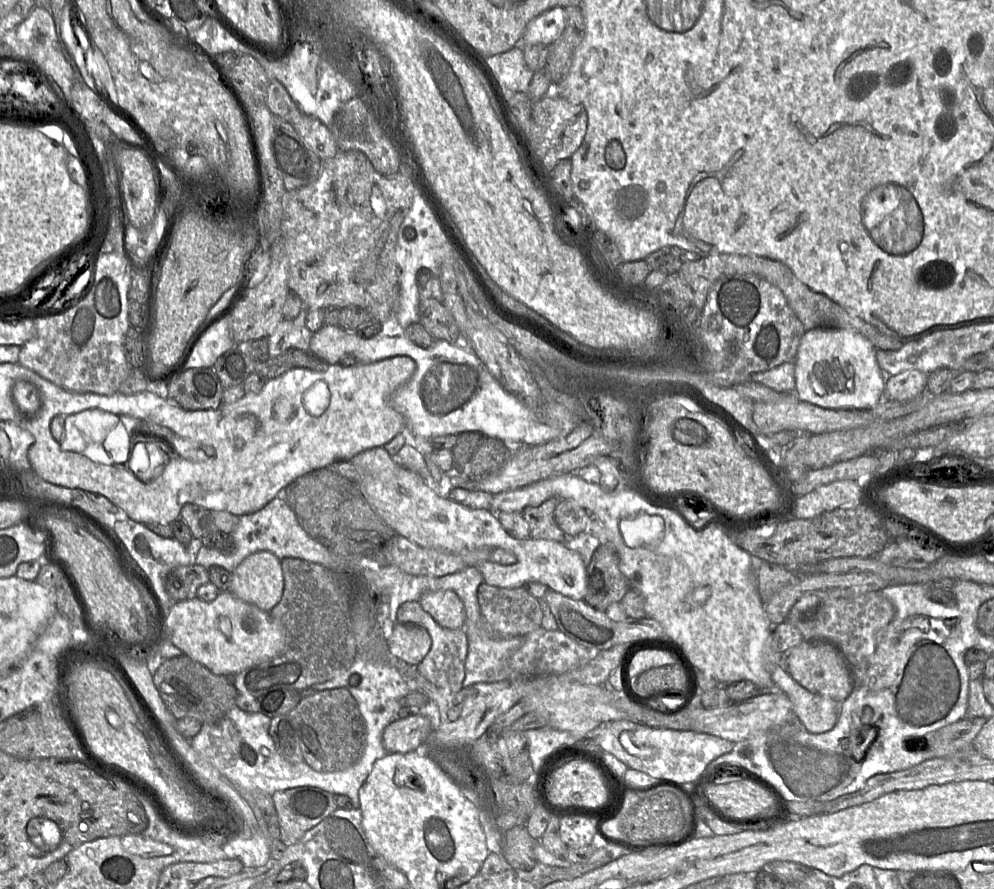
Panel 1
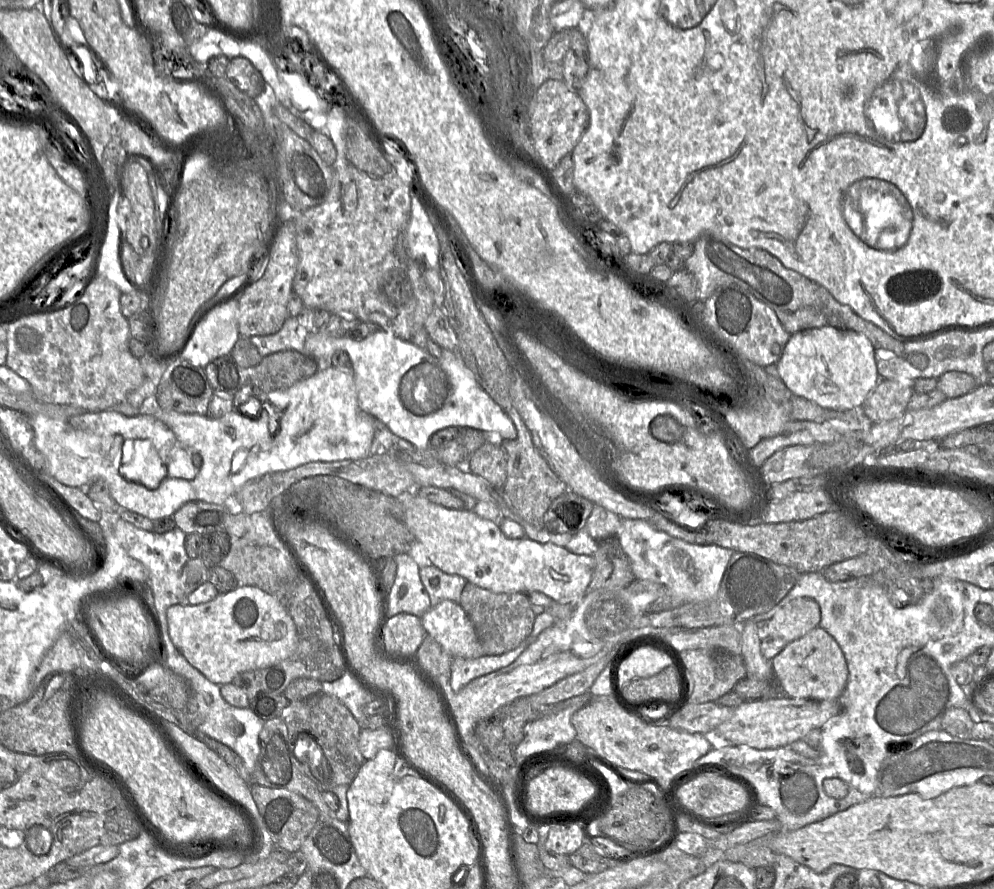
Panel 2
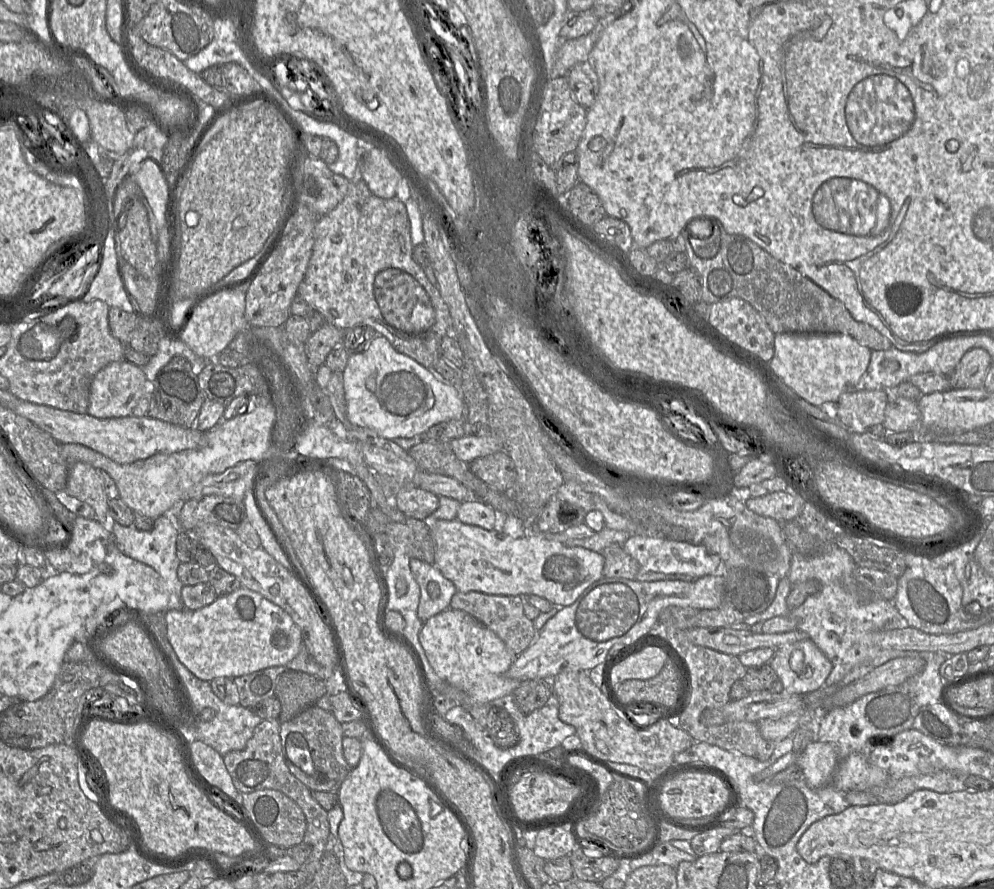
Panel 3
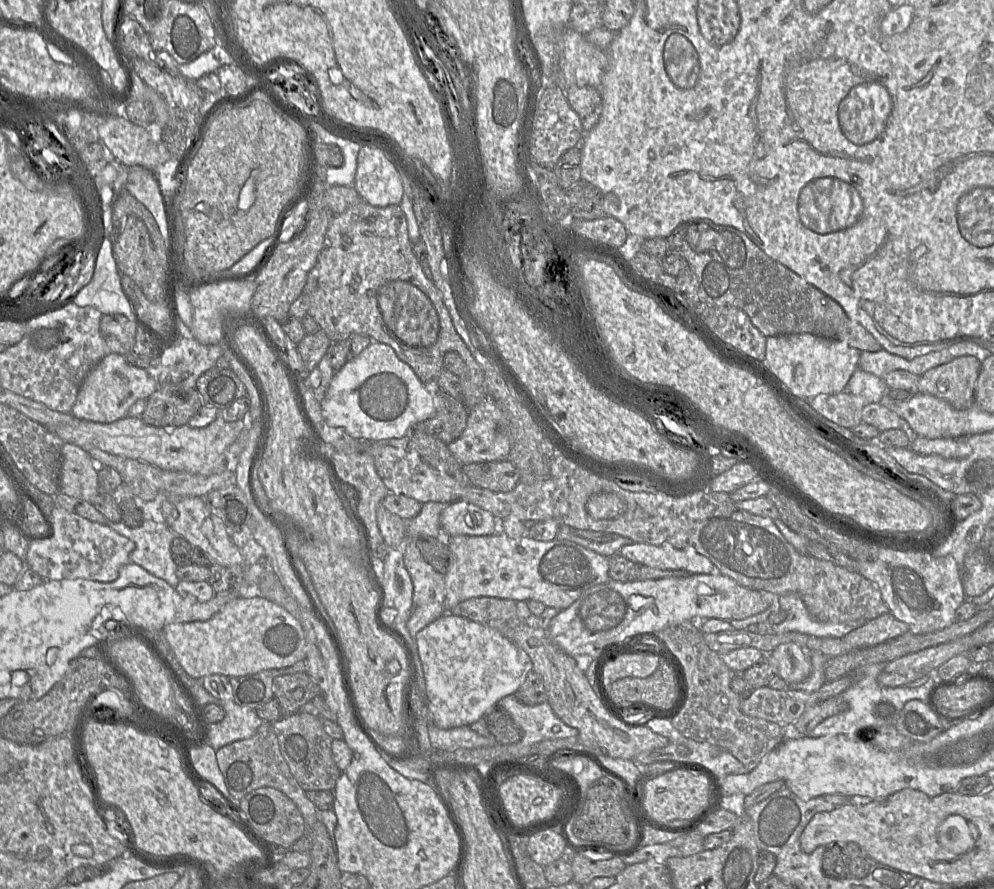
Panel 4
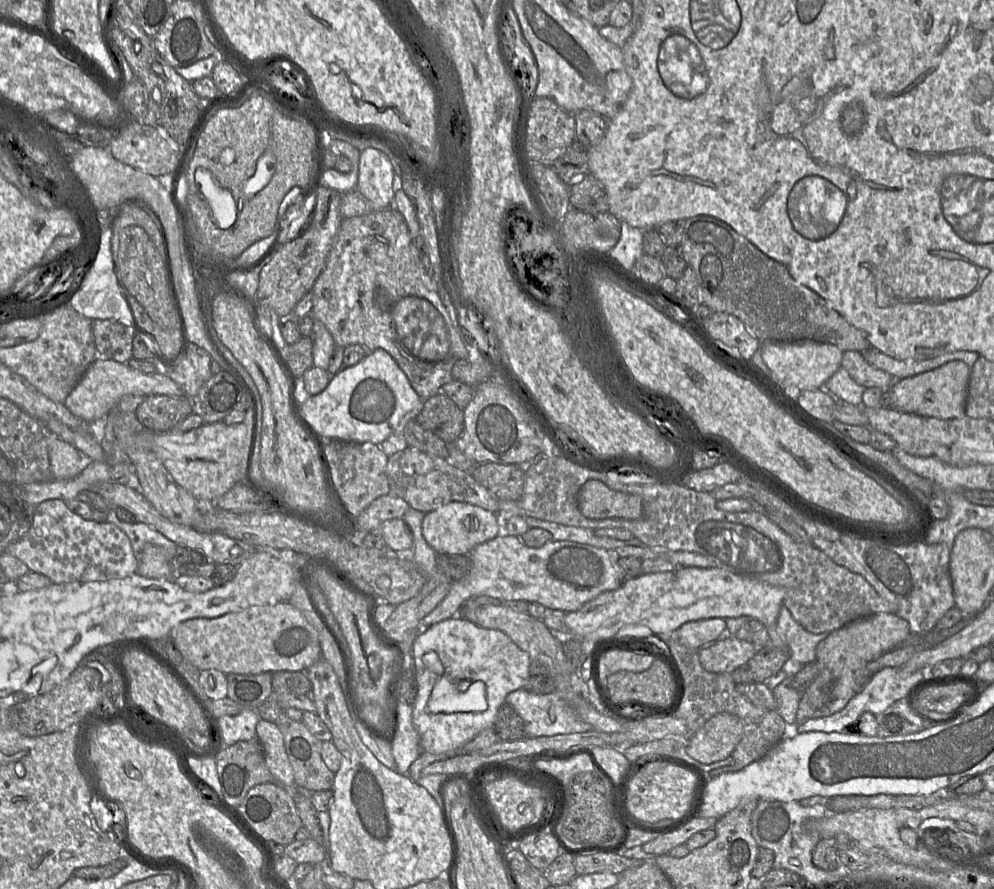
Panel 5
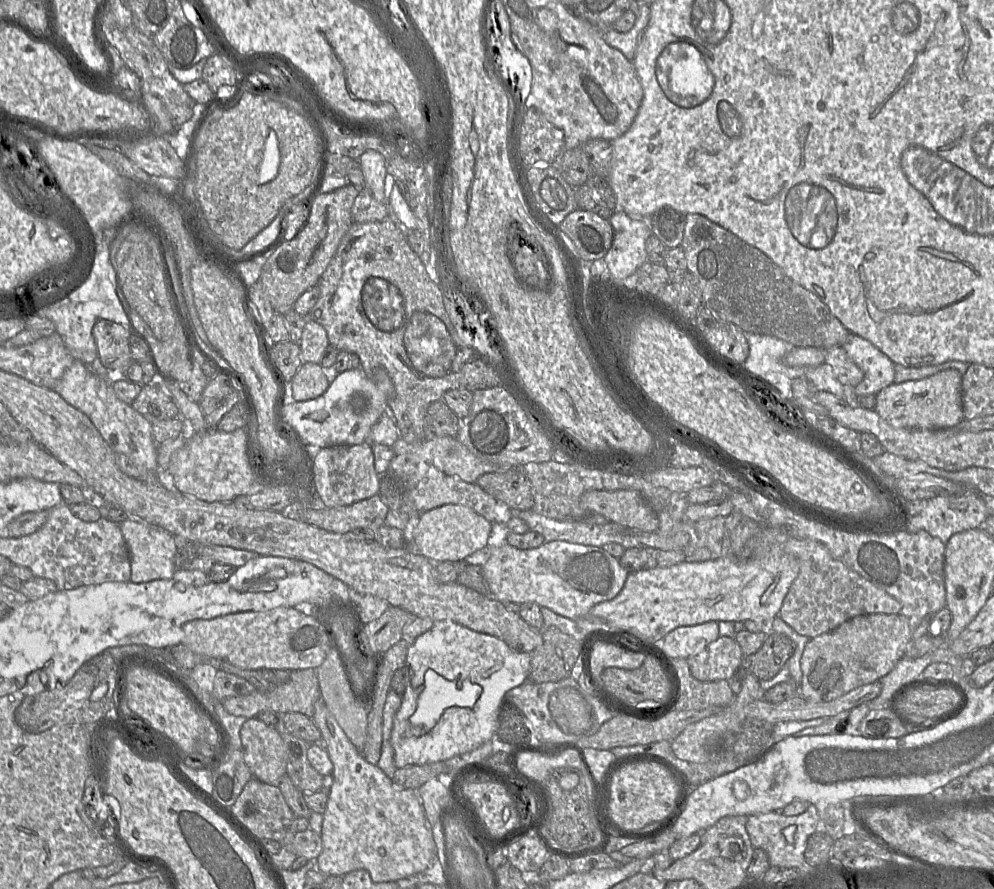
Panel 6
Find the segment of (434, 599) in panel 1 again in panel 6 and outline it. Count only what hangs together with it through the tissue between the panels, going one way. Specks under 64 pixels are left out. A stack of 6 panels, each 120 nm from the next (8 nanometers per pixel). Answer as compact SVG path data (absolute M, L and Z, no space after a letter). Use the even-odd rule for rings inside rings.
M451 620L434 621L433 627L415 638L408 648L406 664L411 669L411 686L402 697L390 737L396 767L445 761L491 740L500 726L500 711L506 693L528 680L531 661L531 652L517 652L497 637Z

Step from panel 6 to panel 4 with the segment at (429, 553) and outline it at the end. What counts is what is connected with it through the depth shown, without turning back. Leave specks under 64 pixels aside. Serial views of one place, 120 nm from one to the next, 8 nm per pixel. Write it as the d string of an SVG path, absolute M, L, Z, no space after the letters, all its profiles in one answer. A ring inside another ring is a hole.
M457 500L443 509L440 526L448 537L490 536L494 534L494 515L475 504Z

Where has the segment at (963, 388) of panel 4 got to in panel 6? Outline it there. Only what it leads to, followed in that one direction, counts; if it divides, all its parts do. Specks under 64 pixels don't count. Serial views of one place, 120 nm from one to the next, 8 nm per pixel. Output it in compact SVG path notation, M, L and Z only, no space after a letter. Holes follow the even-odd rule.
M947 369L921 380L892 383L875 395L874 410L896 428L928 430L956 428L964 420L962 377L957 370Z

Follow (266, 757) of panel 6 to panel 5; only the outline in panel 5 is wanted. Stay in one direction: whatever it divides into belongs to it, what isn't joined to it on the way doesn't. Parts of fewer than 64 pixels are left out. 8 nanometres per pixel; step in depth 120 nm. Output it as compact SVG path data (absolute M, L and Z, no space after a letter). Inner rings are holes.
M260 720L256 726L256 737L262 745L267 768L275 782L285 789L295 788L293 768L278 726L273 722Z

